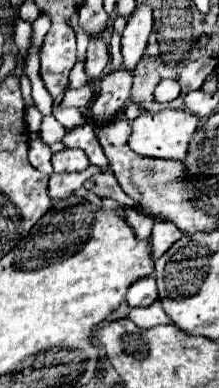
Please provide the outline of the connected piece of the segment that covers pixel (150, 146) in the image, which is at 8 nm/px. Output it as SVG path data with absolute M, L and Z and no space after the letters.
M165 109L161 113L143 113L133 121L133 135L129 139L129 147L143 157L163 157L163 159L185 159L189 149L189 141L195 135L199 125L199 117L181 111L181 109Z

